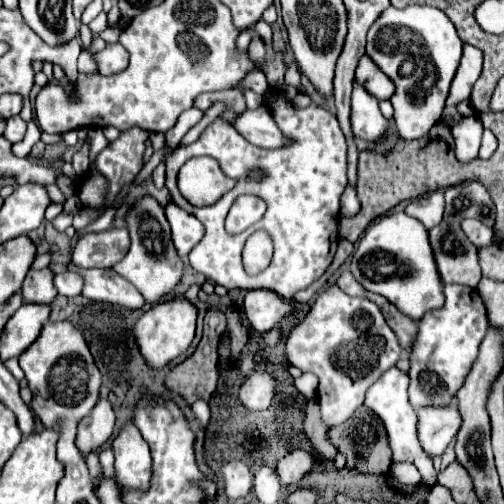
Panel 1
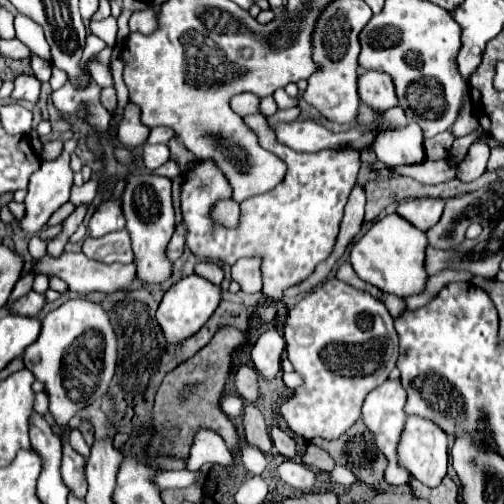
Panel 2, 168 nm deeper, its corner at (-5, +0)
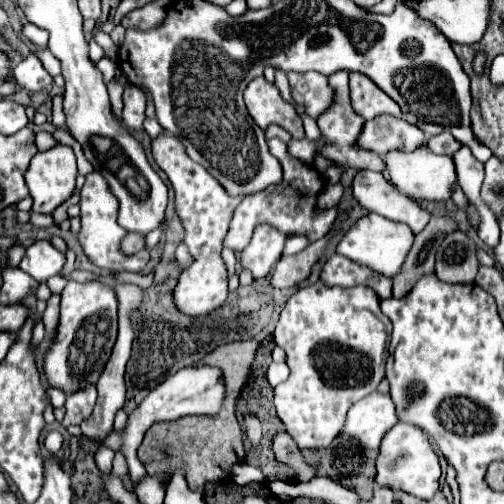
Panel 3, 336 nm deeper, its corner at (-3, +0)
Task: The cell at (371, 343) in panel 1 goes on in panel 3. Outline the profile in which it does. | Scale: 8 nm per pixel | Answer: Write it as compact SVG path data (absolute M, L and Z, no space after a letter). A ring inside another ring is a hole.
M315 282L289 298L275 328L275 344L287 352L287 366L291 368L291 376L273 390L273 404L285 426L285 432L297 442L301 450L327 448L343 430L351 404L377 390L389 354L387 343L391 330L392 324L381 312L377 294L363 284L351 288L329 288L323 282Z

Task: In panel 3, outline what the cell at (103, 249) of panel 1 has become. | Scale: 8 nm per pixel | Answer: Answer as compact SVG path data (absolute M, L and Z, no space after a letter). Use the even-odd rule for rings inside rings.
M137 232L127 234L127 236L123 238L123 242L121 242L121 250L123 250L125 254L135 254L135 252L139 252L139 250L143 250L143 248L147 248L147 246L145 246L145 236L143 236L143 234L137 234Z

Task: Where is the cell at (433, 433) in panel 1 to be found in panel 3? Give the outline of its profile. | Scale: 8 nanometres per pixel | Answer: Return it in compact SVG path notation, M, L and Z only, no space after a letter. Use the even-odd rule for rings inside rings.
M397 422L395 428L391 428L383 436L375 466L377 466L375 482L379 486L391 488L393 492L407 492L421 500L431 500L439 490L439 476L441 476L439 458L431 448L429 436L421 428L415 428L411 424Z

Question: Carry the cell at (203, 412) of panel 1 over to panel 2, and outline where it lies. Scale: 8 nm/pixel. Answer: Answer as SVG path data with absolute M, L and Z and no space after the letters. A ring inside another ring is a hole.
M199 428L193 438L193 444L191 444L187 470L199 470L203 464L213 464L213 462L231 466L233 456L231 456L225 440L217 432L213 432L211 428Z

